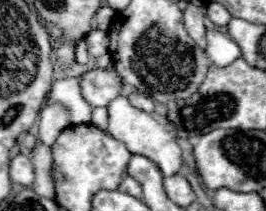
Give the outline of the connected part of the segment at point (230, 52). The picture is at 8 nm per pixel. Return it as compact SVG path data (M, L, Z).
M219 30L207 32L207 56L215 66L229 66L233 60L241 56L239 46L229 38L229 34L223 34Z

